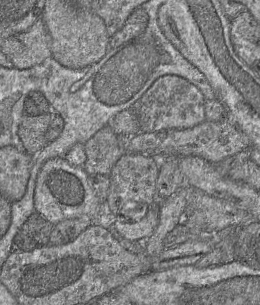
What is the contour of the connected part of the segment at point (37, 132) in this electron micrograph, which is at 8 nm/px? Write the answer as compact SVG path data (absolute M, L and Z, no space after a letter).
M51 112L37 116L24 114L18 128L18 135L27 154L36 154L48 144L46 133L51 120Z

